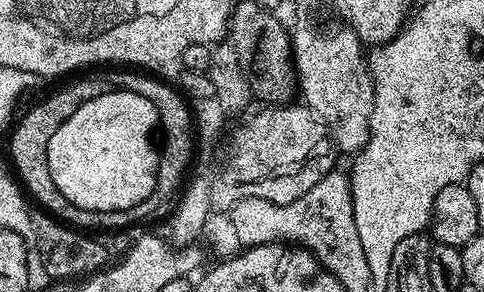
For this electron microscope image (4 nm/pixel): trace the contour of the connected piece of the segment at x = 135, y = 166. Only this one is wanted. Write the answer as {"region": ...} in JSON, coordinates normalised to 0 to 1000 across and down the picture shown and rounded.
{"region":[[[219,308],[205,336],[188,336],[188,349],[163,363],[163,377],[155,377],[155,390],[147,390],[122,445],[114,445],[97,497],[97,568],[105,582],[105,610],[114,610],[114,637],[122,637],[122,664],[171,719],[198,726],[236,726],[287,705],[287,692],[320,651],[329,507],[316,497],[316,449],[322,455],[326,438],[322,356],[291,332],[285,312]]]}

